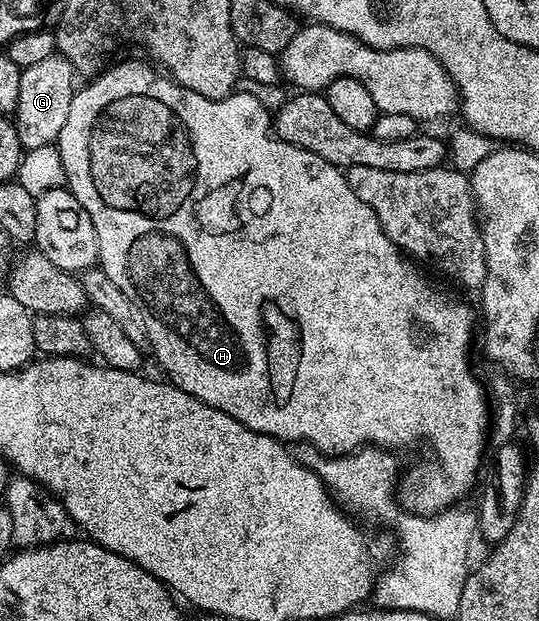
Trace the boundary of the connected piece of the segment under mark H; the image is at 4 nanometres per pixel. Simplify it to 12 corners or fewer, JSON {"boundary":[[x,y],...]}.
{"boundary":[[252,93],[56,143],[165,379],[469,494],[475,313]]}

